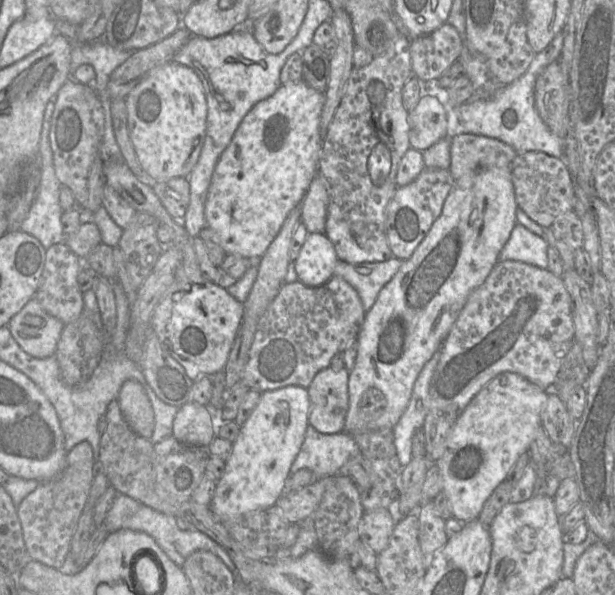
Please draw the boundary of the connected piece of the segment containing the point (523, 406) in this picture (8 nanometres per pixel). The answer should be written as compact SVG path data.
M514 372L494 377L471 400L451 429L443 454L435 462L443 481L442 492L447 496L452 516L460 522L478 519L483 506L494 489L504 480L518 458L529 452L530 444L542 426L541 412L548 391Z

